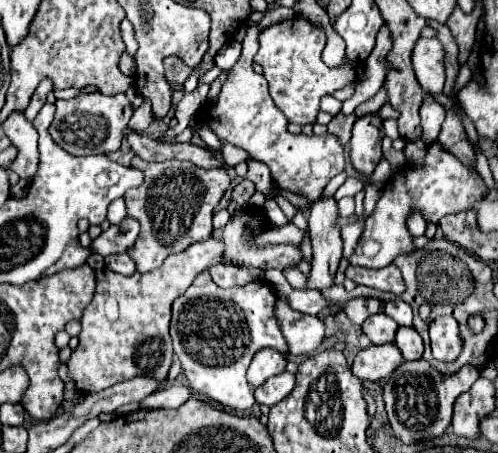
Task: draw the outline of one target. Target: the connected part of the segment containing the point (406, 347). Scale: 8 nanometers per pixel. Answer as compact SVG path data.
M400 327L396 333L396 341L398 349L402 351L404 361L416 361L422 357L424 353L424 345L422 345L422 337L416 333L414 327Z

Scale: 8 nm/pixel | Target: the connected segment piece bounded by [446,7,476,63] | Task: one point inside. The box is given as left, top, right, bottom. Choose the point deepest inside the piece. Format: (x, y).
(461, 24)

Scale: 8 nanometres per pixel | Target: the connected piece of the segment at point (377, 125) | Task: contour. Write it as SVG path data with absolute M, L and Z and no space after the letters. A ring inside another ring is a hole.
M374 115L358 117L352 127L352 139L350 139L350 157L352 165L358 173L370 175L378 161L382 159L382 119Z

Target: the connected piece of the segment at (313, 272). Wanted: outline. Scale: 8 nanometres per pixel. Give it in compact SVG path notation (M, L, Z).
M334 197L320 199L312 205L308 229L312 239L312 263L306 289L328 289L334 285L334 275L342 259L342 237L336 225L338 205Z

